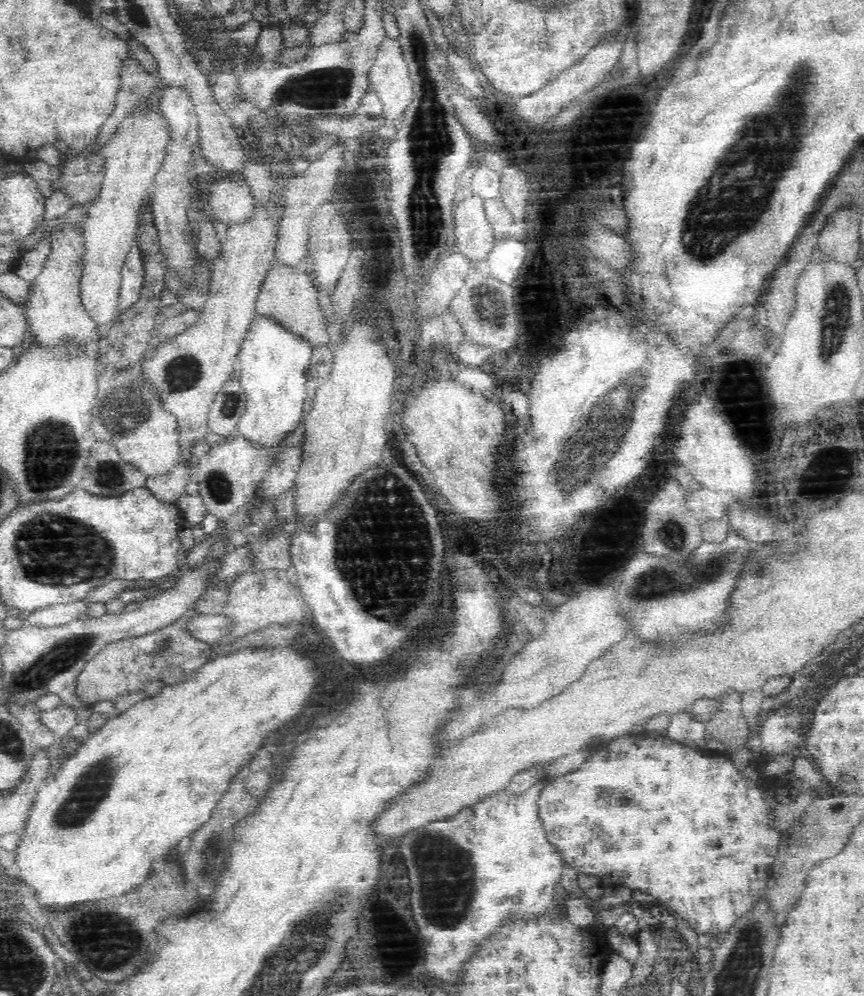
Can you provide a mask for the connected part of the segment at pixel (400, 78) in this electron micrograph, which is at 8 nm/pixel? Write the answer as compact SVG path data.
M385 37L369 75L369 88L376 91L384 106L382 116L389 124L396 120L400 122L406 108L413 102L414 83L397 38Z

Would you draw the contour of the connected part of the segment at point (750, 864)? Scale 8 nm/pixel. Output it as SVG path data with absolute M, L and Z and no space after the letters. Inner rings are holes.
M658 734L658 738L648 738L648 740L640 740L640 738L636 740L636 738L622 738L620 736L616 738L616 746L618 746L616 750L612 750L608 745L604 746L604 750L599 748L590 754L590 758L584 761L582 768L548 781L546 786L542 788L542 792L538 796L538 819L542 821L546 840L554 847L554 851L558 853L558 857L560 857L564 866L572 867L576 872L582 874L599 877L610 876L610 878L606 878L608 882L614 882L614 884L632 890L639 889L648 892L658 900L657 904L666 905L669 910L674 910L674 913L689 924L692 922L691 928L697 934L725 935L732 928L732 924L738 920L738 917L752 908L752 904L760 896L762 888L766 888L764 882L767 882L771 864L776 859L777 848L780 846L780 833L777 830L774 831L774 828L771 827L772 809L766 805L766 799L762 795L762 790L766 787L761 786L761 784L756 785L746 776L742 776L740 769L736 768L730 758L702 755L700 753L702 749L684 747L683 744L669 736ZM602 790L606 792L606 800L598 798Z

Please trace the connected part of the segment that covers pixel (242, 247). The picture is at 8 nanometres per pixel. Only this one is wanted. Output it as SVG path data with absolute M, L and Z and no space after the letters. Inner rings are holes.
M268 197L267 199L258 199L255 200L253 204L253 209L250 211L250 214L247 216L245 221L238 221L235 223L230 223L229 225L220 225L221 230L221 249L219 257L212 264L212 272L210 272L209 276L209 297L206 301L202 315L200 320L191 326L189 330L186 330L182 335L176 336L174 339L163 340L162 344L154 351L153 356L150 356L148 360L142 363L143 372L146 375L146 378L150 376L152 380L154 380L154 384L156 384L156 388L160 390L160 394L162 394L162 400L164 400L164 404L168 411L170 411L173 415L176 415L176 419L178 419L178 432L179 432L179 441L181 442L181 448L183 451L182 458L184 461L189 462L192 457L192 446L194 446L194 442L200 442L200 440L204 441L204 435L208 434L206 419L208 406L210 406L214 400L215 394L220 391L220 388L226 384L230 379L232 379L232 374L236 368L235 358L238 356L238 352L240 346L242 346L242 340L246 335L247 329L250 328L251 320L254 320L254 316L256 316L256 295L258 294L258 287L260 283L264 280L267 268L274 264L275 260L275 252L276 252L276 242L278 242L278 224L280 224L280 220L282 220L282 216L284 216L284 205L282 205L282 201L278 199L278 197Z

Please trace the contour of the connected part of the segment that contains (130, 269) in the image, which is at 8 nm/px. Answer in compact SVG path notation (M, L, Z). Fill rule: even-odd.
M136 244L132 245L126 253L126 260L121 266L120 274L118 312L122 313L138 303L141 288L143 287L144 271Z

